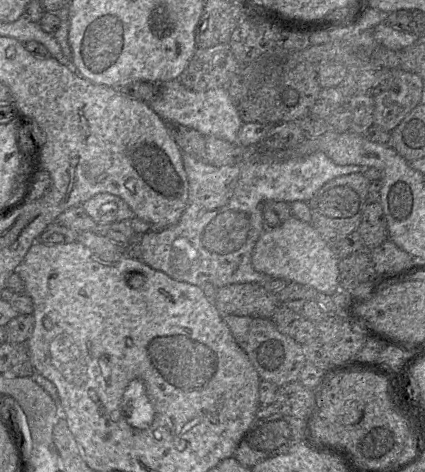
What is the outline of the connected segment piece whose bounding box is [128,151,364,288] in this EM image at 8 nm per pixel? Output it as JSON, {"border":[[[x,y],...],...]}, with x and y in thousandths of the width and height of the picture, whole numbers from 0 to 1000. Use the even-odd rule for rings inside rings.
{"border":[[[755,320],[720,333],[666,341],[591,345],[567,343],[539,352],[506,354],[452,328],[428,326],[431,352],[442,379],[442,424],[421,468],[393,483],[318,494],[301,519],[329,515],[332,551],[365,572],[393,581],[409,593],[468,608],[494,600],[508,610],[541,602],[600,600],[619,604],[638,585],[602,574],[593,564],[593,534],[612,498],[626,485],[616,439],[626,426],[725,428],[774,383],[826,367],[854,364],[840,350],[793,350]]]}

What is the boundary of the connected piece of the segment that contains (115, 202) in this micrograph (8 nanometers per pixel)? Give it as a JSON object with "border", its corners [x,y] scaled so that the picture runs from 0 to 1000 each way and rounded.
{"border":[[[259,409],[228,411],[191,436],[228,475],[264,475],[318,460],[289,422]]]}

